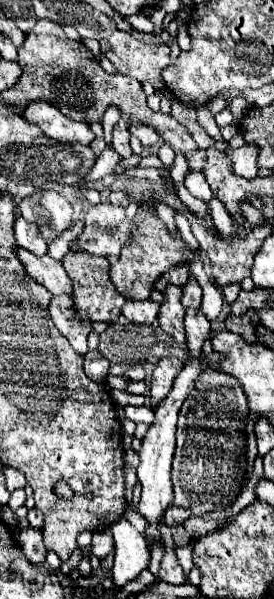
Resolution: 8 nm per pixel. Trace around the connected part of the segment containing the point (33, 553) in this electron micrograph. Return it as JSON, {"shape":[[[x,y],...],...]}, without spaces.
{"shape":[[[36,527],[22,529],[20,535],[18,535],[18,545],[22,547],[28,561],[32,561],[34,565],[44,563],[46,547],[44,547],[44,541],[42,541],[42,529],[36,529]]]}

